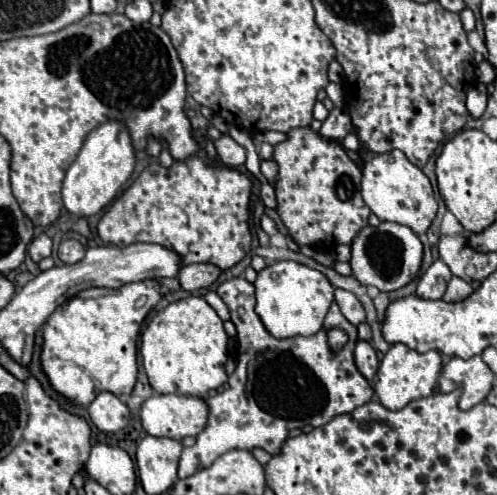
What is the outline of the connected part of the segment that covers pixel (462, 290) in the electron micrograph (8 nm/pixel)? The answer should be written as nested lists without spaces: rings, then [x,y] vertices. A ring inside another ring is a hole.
[[[453,276],[453,278],[451,278],[451,282],[449,282],[449,286],[447,286],[447,292],[445,292],[443,300],[445,300],[445,302],[465,300],[471,292],[473,292],[473,288],[471,288],[471,284],[469,284],[469,282],[465,282],[465,280],[461,280],[461,278]]]

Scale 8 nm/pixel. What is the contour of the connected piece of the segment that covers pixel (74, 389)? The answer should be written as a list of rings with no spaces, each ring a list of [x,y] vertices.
[[[141,280],[135,284],[125,284],[121,290],[107,292],[105,288],[89,288],[61,304],[43,326],[43,354],[41,364],[49,376],[51,386],[73,400],[75,404],[89,406],[91,400],[102,391],[115,392],[115,396],[131,394],[137,380],[137,336],[149,310],[161,300],[161,284],[157,280]]]

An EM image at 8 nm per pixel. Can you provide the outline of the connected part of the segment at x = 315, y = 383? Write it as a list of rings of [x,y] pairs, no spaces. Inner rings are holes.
[[[243,276],[223,282],[217,288],[217,294],[231,310],[231,322],[237,328],[239,344],[243,344],[243,328],[247,328],[247,348],[251,350],[247,376],[239,382],[235,382],[235,376],[231,376],[227,390],[205,400],[209,406],[207,426],[191,448],[183,448],[179,478],[211,466],[221,454],[235,448],[263,448],[269,454],[277,454],[291,430],[303,428],[305,424],[311,424],[313,428],[323,426],[327,420],[367,404],[375,394],[373,386],[357,370],[353,360],[353,350],[359,340],[357,326],[353,326],[341,314],[335,302],[325,316],[325,328],[341,328],[349,334],[349,344],[341,352],[333,352],[329,348],[325,330],[319,330],[309,338],[273,338],[263,326],[261,318],[255,314],[255,286]]]

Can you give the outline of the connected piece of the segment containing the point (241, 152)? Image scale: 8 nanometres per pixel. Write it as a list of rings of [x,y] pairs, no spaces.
[[[229,134],[215,140],[215,148],[225,166],[237,168],[237,166],[245,164],[245,148],[241,144],[237,144]]]

